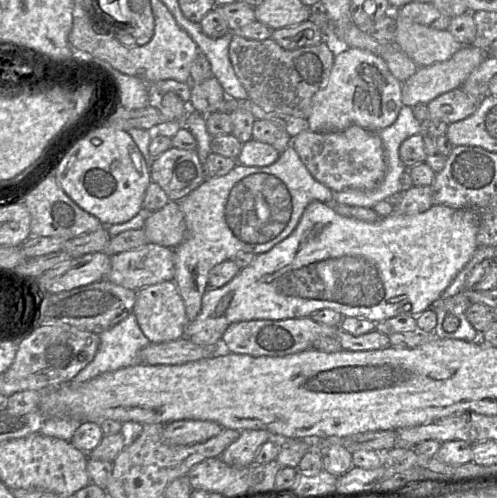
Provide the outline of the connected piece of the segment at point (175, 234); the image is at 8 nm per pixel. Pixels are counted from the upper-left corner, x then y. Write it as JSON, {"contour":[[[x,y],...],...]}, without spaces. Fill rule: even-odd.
{"contour":[[[169,201],[146,219],[143,230],[148,243],[174,249],[185,238],[187,228],[184,214],[177,201]]]}

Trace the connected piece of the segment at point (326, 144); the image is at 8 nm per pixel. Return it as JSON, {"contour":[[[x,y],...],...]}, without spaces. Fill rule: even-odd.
{"contour":[[[357,126],[339,132],[307,130],[293,138],[292,146],[310,174],[334,193],[347,189],[371,191],[382,184],[386,174],[384,147],[377,132]]]}

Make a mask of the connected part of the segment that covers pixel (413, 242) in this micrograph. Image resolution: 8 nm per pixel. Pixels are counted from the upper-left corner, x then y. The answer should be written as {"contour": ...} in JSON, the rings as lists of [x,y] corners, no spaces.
{"contour":[[[314,200],[307,205],[297,226],[289,236],[273,246],[269,251],[257,254],[251,264],[241,268],[239,273],[225,285],[217,288],[207,288],[202,297],[201,310],[193,321],[187,323],[184,336],[198,345],[219,345],[222,342],[223,333],[227,327],[234,322],[257,319],[280,320],[308,317],[317,310],[326,308],[339,312],[343,317],[361,317],[376,323],[399,314],[410,314],[417,317],[420,313],[431,307],[470,261],[479,247],[476,240],[478,229],[478,214],[466,208],[433,205],[427,211],[419,214],[402,215],[394,212],[389,216],[380,217],[377,221],[370,223],[341,216],[336,213],[332,204],[325,204]]]}

